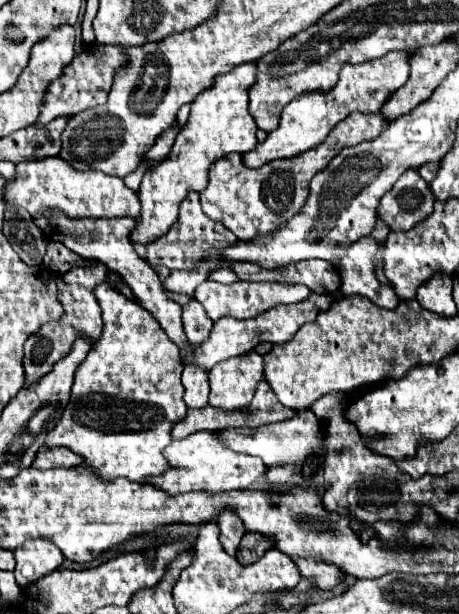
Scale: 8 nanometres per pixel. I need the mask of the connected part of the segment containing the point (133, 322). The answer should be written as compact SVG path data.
M107 282L97 286L95 292L99 306L103 310L103 332L85 362L75 372L71 400L65 408L61 420L47 432L45 448L69 448L71 452L83 458L77 468L83 472L93 468L99 480L113 480L125 476L133 482L141 482L147 476L159 476L169 468L167 460L161 454L161 448L171 442L171 428L181 416L185 416L185 402L183 402L183 360L179 356L179 348L167 340L165 332L149 312L145 312L139 304L127 300L123 294L115 292Z

